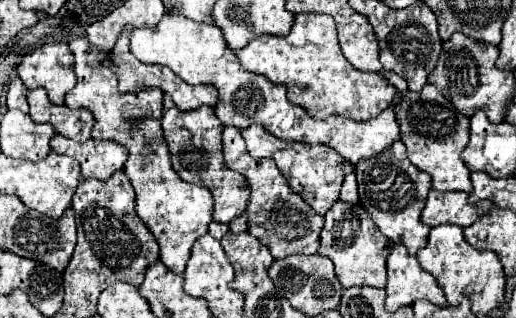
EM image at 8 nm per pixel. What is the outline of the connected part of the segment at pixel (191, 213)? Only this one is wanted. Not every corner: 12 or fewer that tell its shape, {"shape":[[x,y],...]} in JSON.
{"shape":[[71,40],[93,138],[129,150],[137,214],[179,274],[213,222],[171,168],[159,88],[119,92],[109,52]]}

